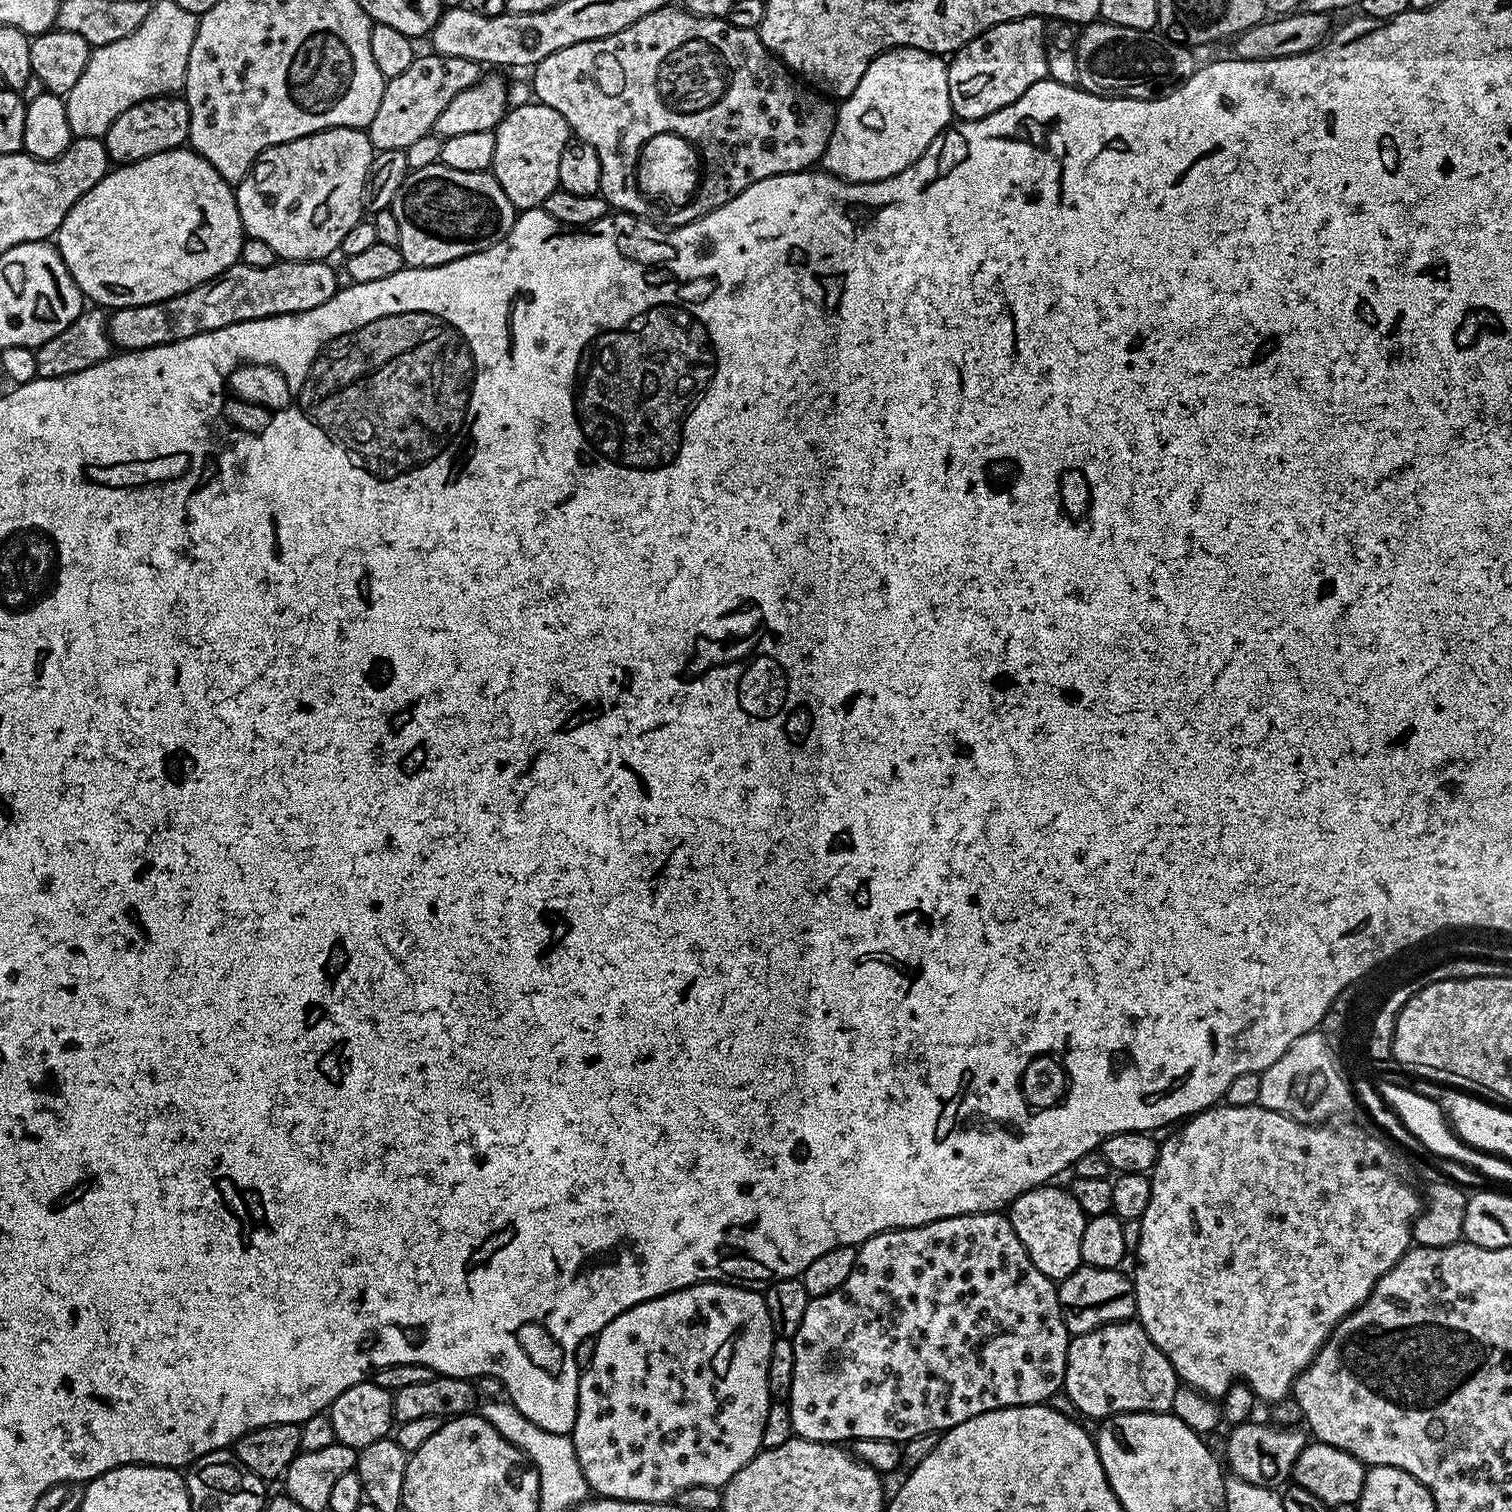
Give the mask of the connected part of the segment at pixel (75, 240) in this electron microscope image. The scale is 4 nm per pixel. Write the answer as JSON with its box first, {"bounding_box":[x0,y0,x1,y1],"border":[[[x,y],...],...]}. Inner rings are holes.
{"bounding_box":[54,146,246,310],"border":[[[181,146],[174,150],[144,156],[133,164],[121,164],[113,167],[95,186],[86,190],[86,194],[82,194],[82,198],[78,198],[78,202],[74,202],[74,206],[66,214],[62,226],[56,231],[54,243],[57,250],[60,251],[62,262],[66,262],[74,282],[85,297],[101,309],[115,310],[126,306],[142,306],[143,304],[162,302],[171,296],[188,292],[202,282],[212,280],[239,261],[245,239],[246,233],[238,214],[233,185],[227,184],[222,178],[222,174],[218,174],[218,170],[214,170],[214,166],[210,166],[210,162],[206,162],[206,158],[193,152],[191,147]]]}

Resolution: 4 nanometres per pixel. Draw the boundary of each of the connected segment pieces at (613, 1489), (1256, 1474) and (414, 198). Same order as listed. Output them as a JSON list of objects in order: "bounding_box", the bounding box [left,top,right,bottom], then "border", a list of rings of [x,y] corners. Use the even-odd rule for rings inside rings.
[{"bounding_box":[570,1282,774,1504],"border":[[[731,1282],[691,1284],[688,1288],[683,1288],[677,1292],[668,1292],[664,1296],[659,1296],[653,1300],[647,1300],[615,1316],[595,1337],[594,1343],[596,1343],[596,1345],[592,1348],[592,1357],[589,1358],[588,1365],[586,1363],[583,1365],[580,1374],[580,1385],[578,1386],[578,1410],[576,1411],[576,1421],[574,1422],[574,1430],[570,1434],[572,1445],[578,1454],[578,1466],[582,1466],[582,1474],[586,1478],[589,1489],[591,1489],[597,1497],[605,1500],[633,1500],[634,1502],[654,1502],[655,1504],[663,1504],[671,1501],[679,1492],[686,1490],[690,1486],[714,1486],[715,1488],[723,1489],[724,1485],[730,1482],[730,1478],[734,1478],[734,1474],[738,1474],[738,1470],[742,1470],[742,1466],[749,1464],[749,1462],[756,1457],[756,1453],[761,1451],[762,1426],[766,1426],[768,1408],[774,1403],[774,1400],[769,1396],[768,1392],[768,1367],[770,1366],[773,1339],[774,1333],[770,1326],[770,1314],[766,1314],[766,1302],[764,1301],[763,1295],[761,1295],[759,1291],[753,1290],[751,1287],[737,1286]]]},{"bounding_box":[1223,1422,1306,1489],"border":[[[1272,1422],[1254,1423],[1237,1424],[1231,1429],[1232,1433],[1224,1444],[1223,1459],[1226,1464],[1228,1459],[1228,1464],[1232,1467],[1231,1475],[1235,1479],[1250,1482],[1254,1486],[1279,1489],[1292,1480],[1294,1462],[1298,1462],[1298,1454],[1302,1454],[1306,1443],[1305,1433],[1300,1433],[1301,1429],[1296,1426],[1277,1426]]]},{"bounding_box":[391,162,518,268],"border":[[[439,162],[411,169],[398,186],[391,209],[402,237],[400,253],[409,268],[433,268],[478,254],[502,242],[518,215],[491,171],[450,170]]]}]

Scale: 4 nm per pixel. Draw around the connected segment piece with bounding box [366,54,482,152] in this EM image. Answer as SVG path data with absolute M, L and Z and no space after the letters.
M435 54L417 55L414 62L402 74L391 77L384 85L382 103L374 122L366 129L373 149L376 152L386 150L405 150L413 146L418 138L429 135L438 122L438 114L450 106L450 101L458 98L462 90L474 86L482 75L481 65L466 58L450 58Z

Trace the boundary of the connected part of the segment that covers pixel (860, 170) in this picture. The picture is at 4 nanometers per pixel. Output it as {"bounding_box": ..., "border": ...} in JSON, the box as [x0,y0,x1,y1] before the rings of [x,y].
{"bounding_box":[822,48,954,184],"border":[[[891,48],[874,57],[858,86],[841,104],[836,108],[836,125],[822,168],[855,184],[902,174],[954,120],[945,57],[917,48]]]}

